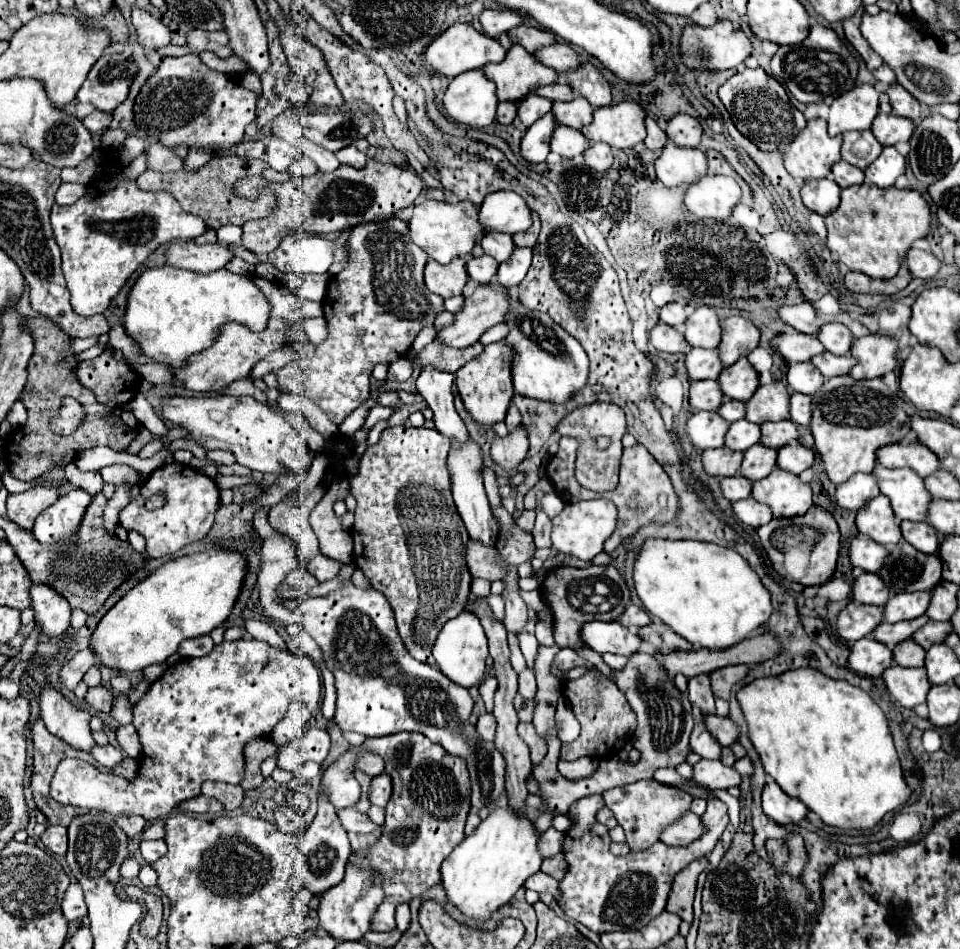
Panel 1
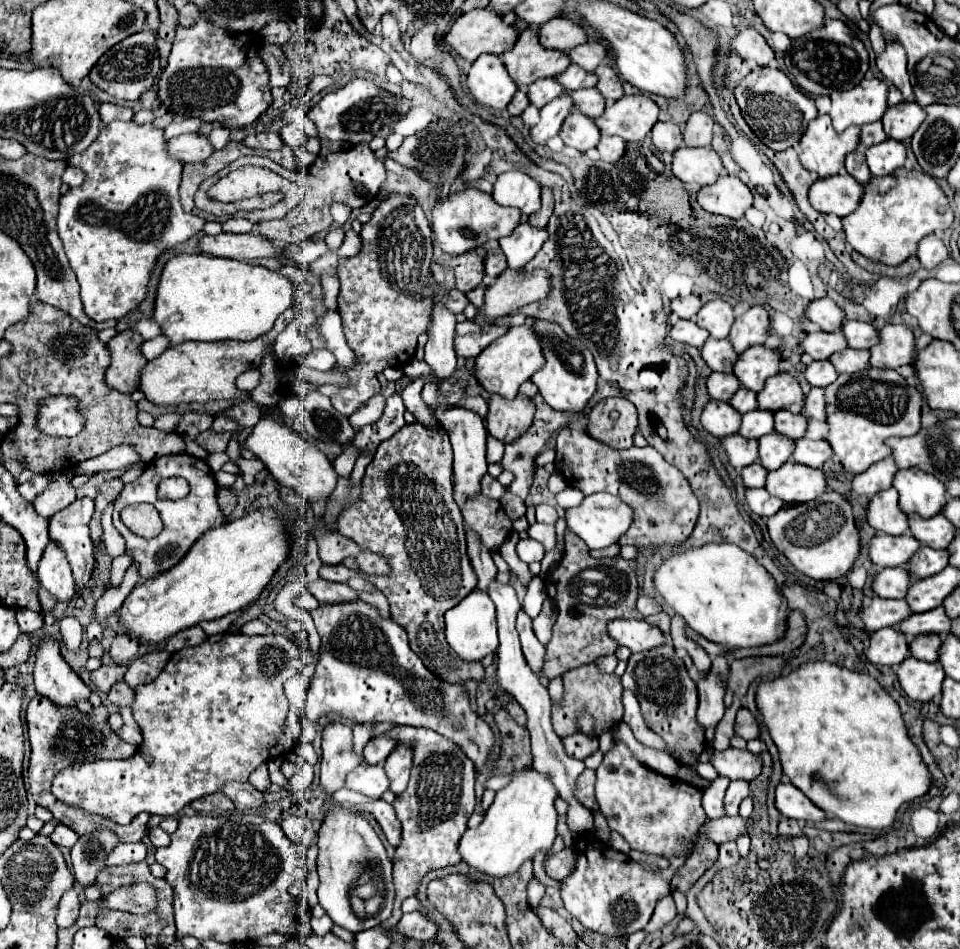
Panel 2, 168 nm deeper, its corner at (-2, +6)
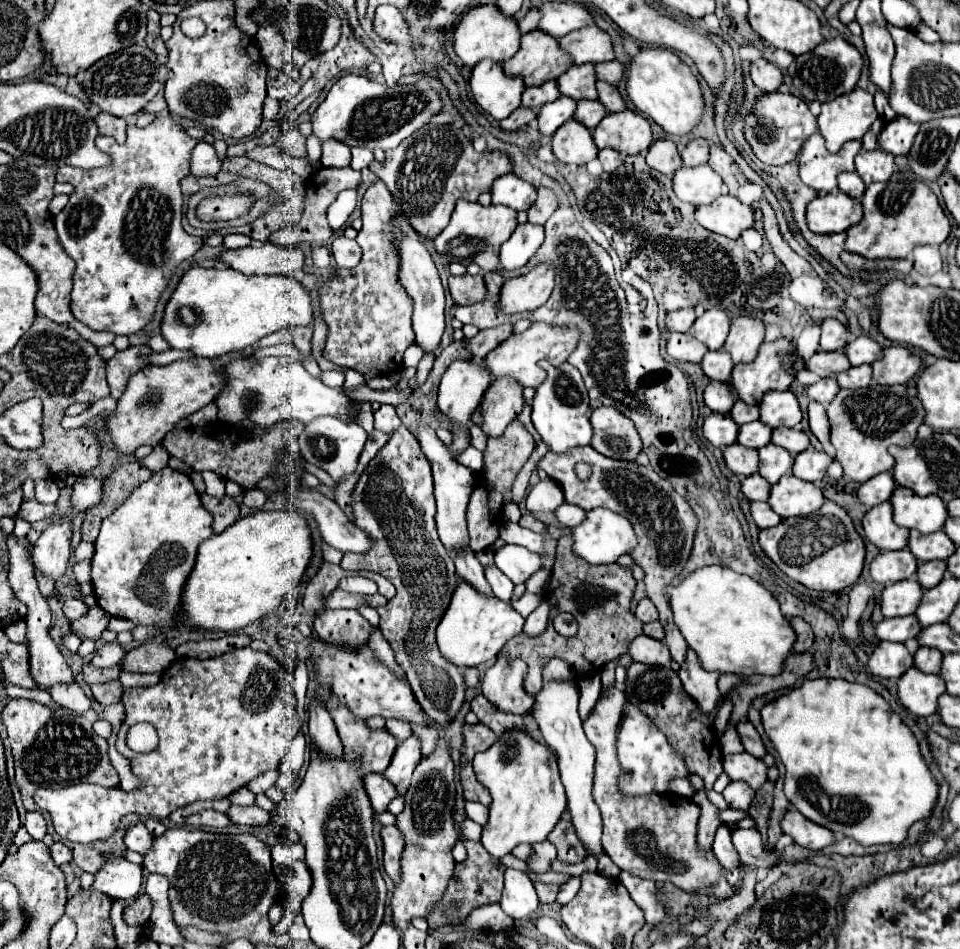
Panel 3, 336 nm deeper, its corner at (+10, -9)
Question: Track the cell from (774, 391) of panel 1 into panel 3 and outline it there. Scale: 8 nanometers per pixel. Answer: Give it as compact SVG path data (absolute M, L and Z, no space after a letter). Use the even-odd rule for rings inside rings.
M791 390L767 392L759 404L759 410L761 410L761 420L771 428L795 426L803 418L799 402Z

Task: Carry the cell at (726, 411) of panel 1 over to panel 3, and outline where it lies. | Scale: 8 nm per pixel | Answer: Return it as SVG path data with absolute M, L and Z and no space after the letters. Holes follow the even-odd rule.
M737 400L733 410L731 410L731 416L737 424L747 424L747 422L759 420L759 408L751 406L751 404L745 404L743 400Z

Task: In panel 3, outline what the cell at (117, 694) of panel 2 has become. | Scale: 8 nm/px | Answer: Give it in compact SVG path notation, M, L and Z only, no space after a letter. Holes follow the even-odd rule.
M111 680L111 682L93 684L91 686L91 692L101 702L101 706L107 706L107 704L115 704L115 702L121 700L123 688L121 688L121 682L119 680Z

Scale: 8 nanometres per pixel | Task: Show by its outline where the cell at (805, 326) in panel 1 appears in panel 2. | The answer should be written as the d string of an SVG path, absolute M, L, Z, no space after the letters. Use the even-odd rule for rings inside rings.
M815 299L805 307L805 317L819 325L823 331L837 331L843 323L843 311L831 299Z

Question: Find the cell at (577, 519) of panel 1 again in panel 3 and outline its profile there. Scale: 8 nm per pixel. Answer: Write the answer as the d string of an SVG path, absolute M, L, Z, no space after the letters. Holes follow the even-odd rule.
M605 508L589 510L587 520L583 524L579 524L579 528L573 530L573 538L575 538L575 544L573 544L575 554L581 556L583 560L587 560L589 564L617 562L619 556L629 554L637 546L637 536L633 532L631 522L625 516L615 514L611 510L605 510Z

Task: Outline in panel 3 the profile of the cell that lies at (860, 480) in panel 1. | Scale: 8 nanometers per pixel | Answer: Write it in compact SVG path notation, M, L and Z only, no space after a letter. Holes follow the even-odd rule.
M883 472L879 476L873 476L871 480L867 480L865 484L861 484L859 488L859 500L867 506L873 508L881 502L887 502L893 494L893 490L897 488L893 474L891 472Z

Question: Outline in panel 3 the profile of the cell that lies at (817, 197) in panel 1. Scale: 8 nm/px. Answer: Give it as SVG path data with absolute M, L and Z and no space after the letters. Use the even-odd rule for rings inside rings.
M839 192L817 196L807 206L807 224L815 234L835 234L859 224L863 218L863 206L859 200Z

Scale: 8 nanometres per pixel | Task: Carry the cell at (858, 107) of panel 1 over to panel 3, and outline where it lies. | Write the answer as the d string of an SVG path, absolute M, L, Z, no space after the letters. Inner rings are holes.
M863 88L825 102L817 116L829 152L839 152L847 140L861 140L877 118L873 96Z

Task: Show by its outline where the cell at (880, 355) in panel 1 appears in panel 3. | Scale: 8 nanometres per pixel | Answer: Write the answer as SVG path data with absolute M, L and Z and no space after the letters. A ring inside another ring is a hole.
M903 346L885 348L885 358L873 364L875 384L907 384L923 368L921 356L911 354Z

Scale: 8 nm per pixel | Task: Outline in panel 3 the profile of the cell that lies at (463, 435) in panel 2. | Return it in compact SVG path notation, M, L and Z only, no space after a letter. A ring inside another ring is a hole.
M455 360L447 372L443 374L441 386L439 386L439 396L437 396L437 404L441 408L443 414L449 416L449 420L455 422L455 432L453 432L453 444L449 446L451 454L455 456L455 452L465 450L469 446L469 426L471 426L471 414L475 412L475 408L481 404L481 398L485 394L485 390L491 384L491 372L487 370L485 362L473 362L473 360Z

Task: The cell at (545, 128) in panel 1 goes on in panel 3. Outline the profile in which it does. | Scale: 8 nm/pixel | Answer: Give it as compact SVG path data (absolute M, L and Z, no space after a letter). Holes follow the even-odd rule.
M561 96L555 102L547 102L539 114L537 114L537 122L539 122L539 132L543 136L553 136L553 132L565 124L567 120L573 118L577 108L577 102L569 96Z

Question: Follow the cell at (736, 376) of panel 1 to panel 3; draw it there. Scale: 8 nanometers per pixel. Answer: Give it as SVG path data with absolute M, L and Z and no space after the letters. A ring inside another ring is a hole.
M779 338L775 342L763 342L755 362L737 364L733 368L731 386L737 390L737 394L739 394L739 398L743 402L759 404L765 392L769 392L769 390L789 390L791 388L791 384L795 380L797 364L801 364L801 360L799 360L797 352L791 348L791 340L789 338Z

